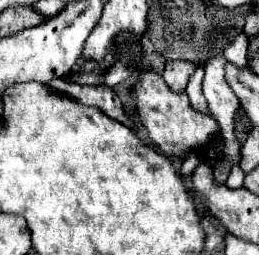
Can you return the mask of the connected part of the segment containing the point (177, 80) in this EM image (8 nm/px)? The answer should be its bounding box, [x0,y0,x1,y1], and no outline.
[164,59,196,91]

